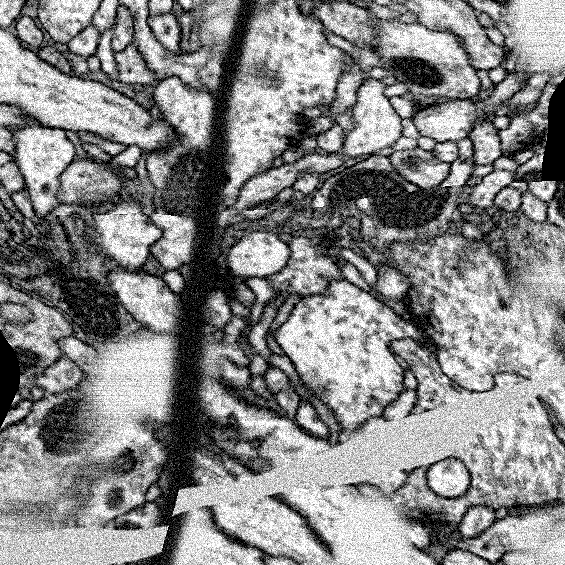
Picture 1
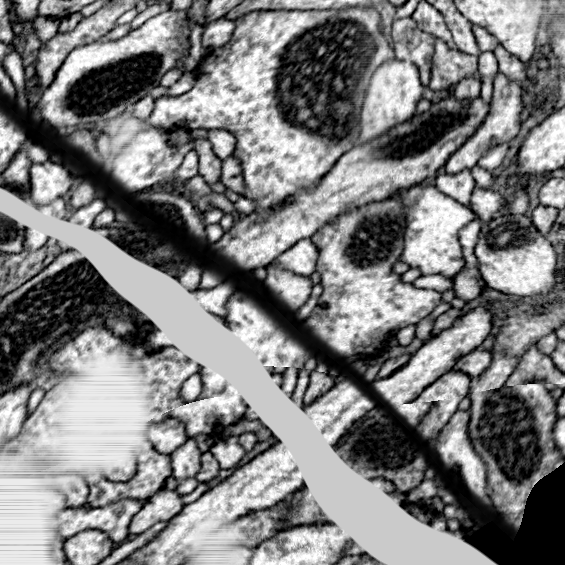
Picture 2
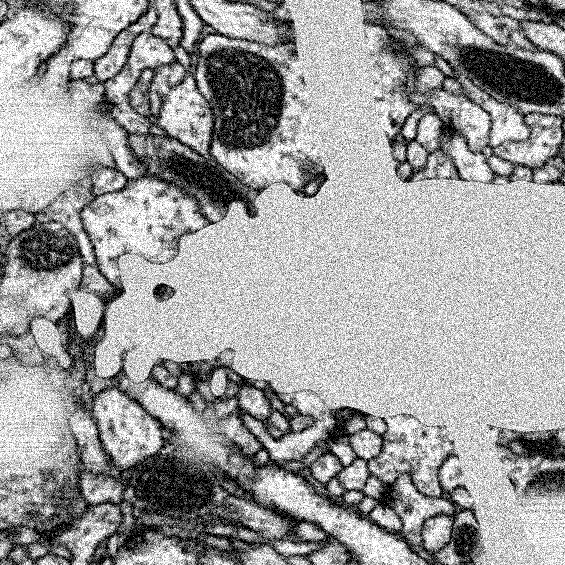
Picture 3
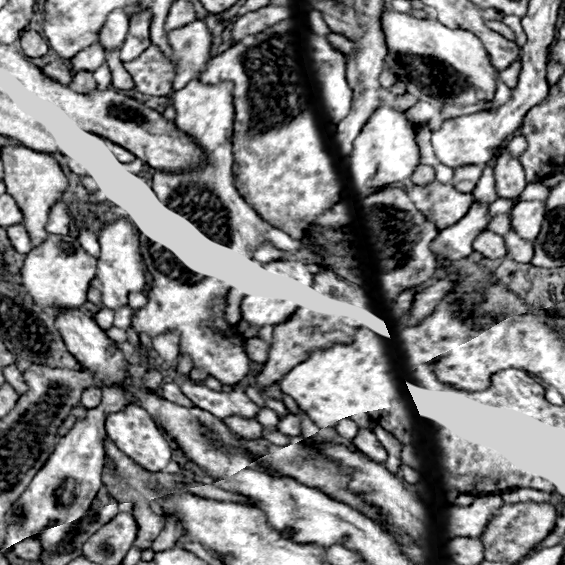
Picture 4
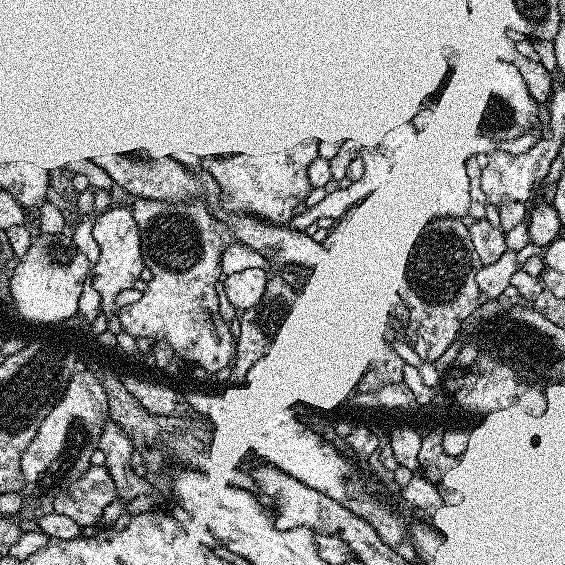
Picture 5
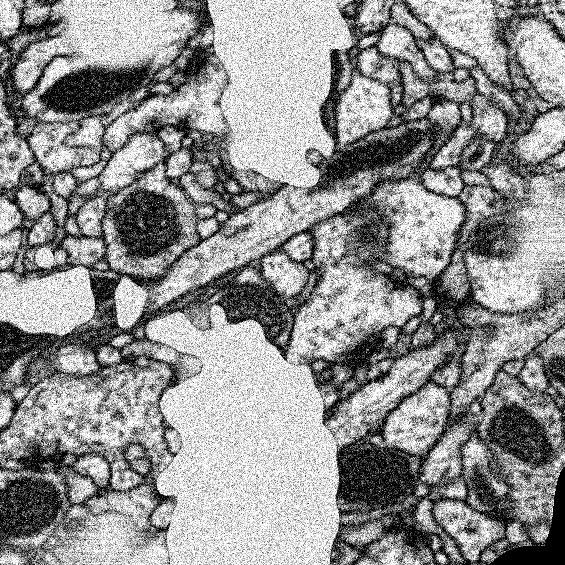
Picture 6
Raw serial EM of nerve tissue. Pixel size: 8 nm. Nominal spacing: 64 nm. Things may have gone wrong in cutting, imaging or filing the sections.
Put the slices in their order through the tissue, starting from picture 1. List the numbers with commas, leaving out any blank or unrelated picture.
1, 4, 5, 2, 6, 3

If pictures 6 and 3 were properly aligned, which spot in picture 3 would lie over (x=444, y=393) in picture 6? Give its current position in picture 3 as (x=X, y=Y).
(x=100, y=400)

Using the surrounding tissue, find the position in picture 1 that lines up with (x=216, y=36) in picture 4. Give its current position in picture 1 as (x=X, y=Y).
(x=190, y=32)

